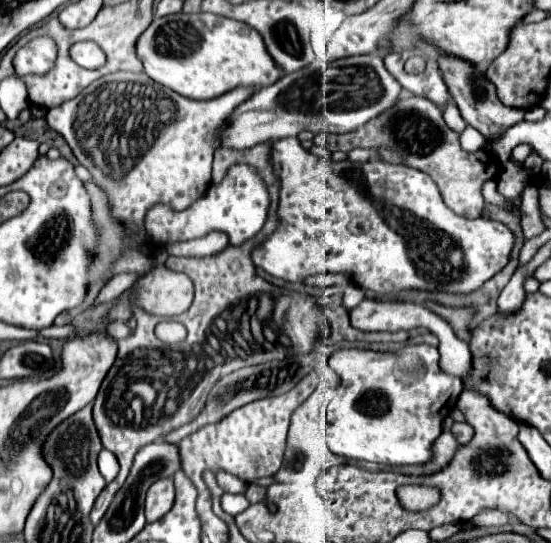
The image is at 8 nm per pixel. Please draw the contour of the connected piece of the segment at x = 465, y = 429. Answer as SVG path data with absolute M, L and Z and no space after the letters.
M455 422L451 432L457 438L457 442L461 442L461 444L465 444L465 442L469 442L473 438L473 428L469 424L463 424L463 422Z

